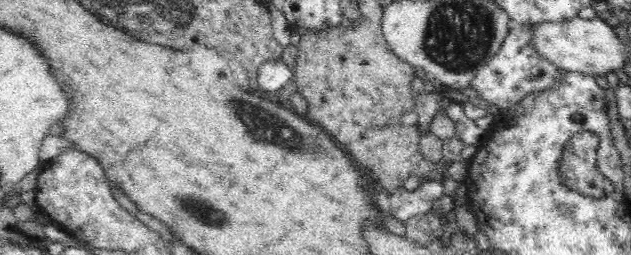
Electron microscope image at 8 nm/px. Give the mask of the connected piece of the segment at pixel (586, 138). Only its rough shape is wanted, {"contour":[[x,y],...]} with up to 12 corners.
{"contour":[[581,131],[561,156],[565,184],[583,195],[613,194],[597,169],[599,141]]}

